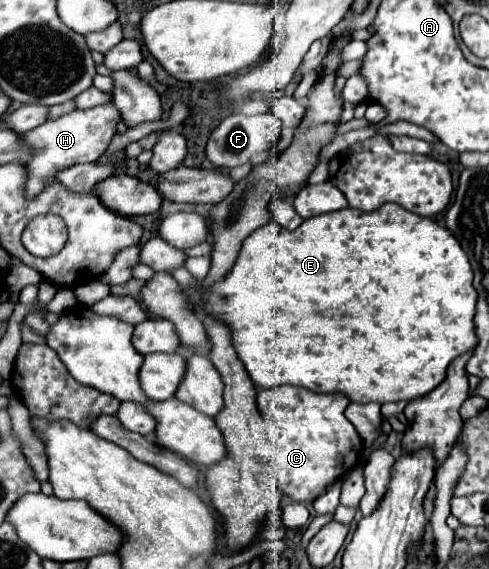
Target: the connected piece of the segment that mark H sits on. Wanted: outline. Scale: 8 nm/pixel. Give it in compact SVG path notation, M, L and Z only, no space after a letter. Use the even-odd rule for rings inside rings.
M113 103L99 105L93 109L75 109L69 115L63 115L55 121L45 121L39 127L27 131L21 135L21 141L33 149L33 155L29 157L29 163L25 163L27 171L27 183L25 183L25 197L33 199L37 197L45 185L55 181L57 171L73 167L77 163L93 163L97 161L103 151L109 147L111 137L115 135L115 127L119 121L119 111Z

